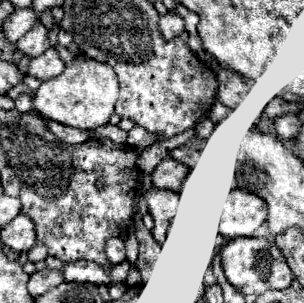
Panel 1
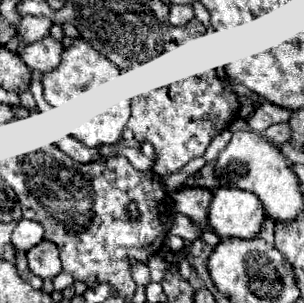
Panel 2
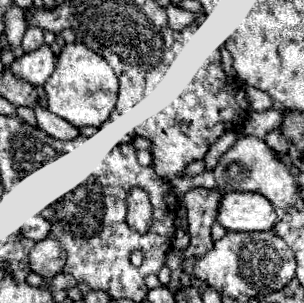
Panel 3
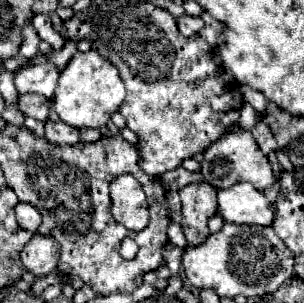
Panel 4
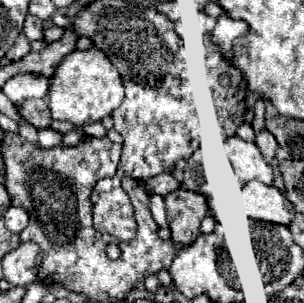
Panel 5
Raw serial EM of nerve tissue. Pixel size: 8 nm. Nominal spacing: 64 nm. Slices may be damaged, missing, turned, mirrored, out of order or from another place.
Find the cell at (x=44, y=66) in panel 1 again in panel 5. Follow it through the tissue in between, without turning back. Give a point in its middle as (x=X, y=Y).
(x=24, y=87)

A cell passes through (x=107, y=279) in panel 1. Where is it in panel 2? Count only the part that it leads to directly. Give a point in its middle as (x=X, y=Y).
(x=94, y=296)

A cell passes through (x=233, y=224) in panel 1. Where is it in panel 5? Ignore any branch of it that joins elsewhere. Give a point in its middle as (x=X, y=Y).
(x=257, y=201)

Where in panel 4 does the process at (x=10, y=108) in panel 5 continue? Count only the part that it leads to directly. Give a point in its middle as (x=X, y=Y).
(x=6, y=82)

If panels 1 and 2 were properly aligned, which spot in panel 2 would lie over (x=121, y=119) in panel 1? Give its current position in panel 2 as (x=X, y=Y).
(x=134, y=136)

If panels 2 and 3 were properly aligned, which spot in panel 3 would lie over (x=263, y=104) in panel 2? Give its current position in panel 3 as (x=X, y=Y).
(x=268, y=102)

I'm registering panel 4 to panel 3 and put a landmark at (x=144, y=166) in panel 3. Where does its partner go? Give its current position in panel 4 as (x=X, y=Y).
(x=135, y=158)

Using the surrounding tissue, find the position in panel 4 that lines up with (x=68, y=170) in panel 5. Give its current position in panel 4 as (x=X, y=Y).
(x=78, y=167)

